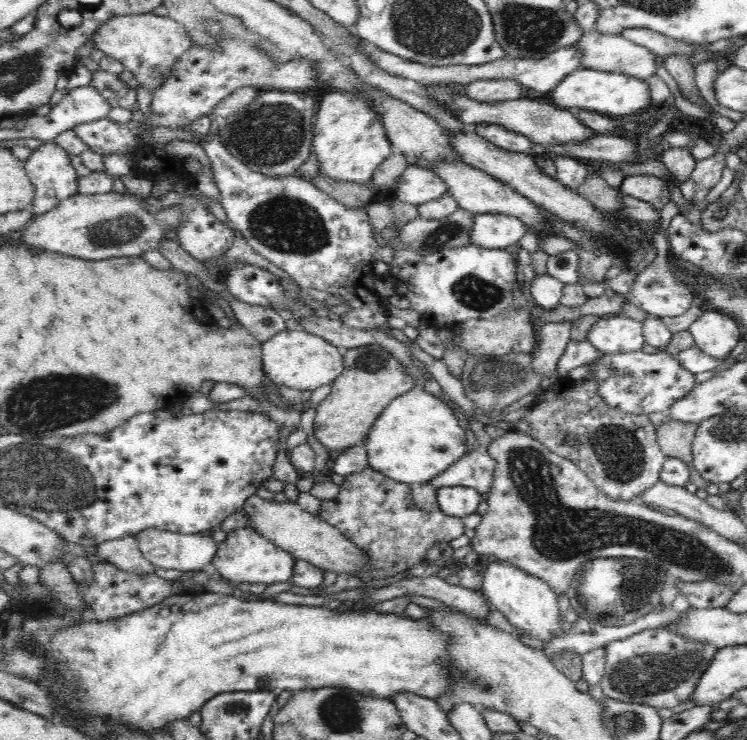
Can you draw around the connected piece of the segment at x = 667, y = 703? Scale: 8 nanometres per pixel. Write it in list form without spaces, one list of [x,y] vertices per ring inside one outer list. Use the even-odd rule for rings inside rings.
[[[654,628],[637,632],[624,640],[605,644],[605,674],[600,683],[605,697],[622,702],[670,708],[690,699],[718,648],[696,643],[671,630]]]

